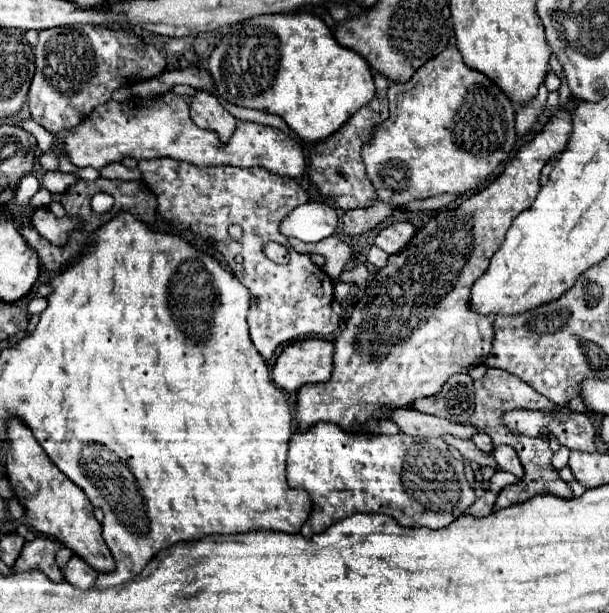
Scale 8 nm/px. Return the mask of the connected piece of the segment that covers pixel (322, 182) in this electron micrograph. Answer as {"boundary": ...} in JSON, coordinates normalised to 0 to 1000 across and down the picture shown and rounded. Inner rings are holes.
{"boundary":[[[614,119],[614,132],[617,132],[617,158],[611,162],[611,168],[588,178],[548,220],[525,230],[509,246],[509,292],[525,308],[529,318],[552,325],[552,338],[558,338],[558,341],[604,338],[621,325],[614,302],[601,289],[598,263],[591,256],[591,240],[598,237],[598,230],[608,227],[608,214],[614,210],[614,204],[637,194],[634,148],[640,142],[640,132],[631,129],[631,122],[624,122],[624,119]]]}

